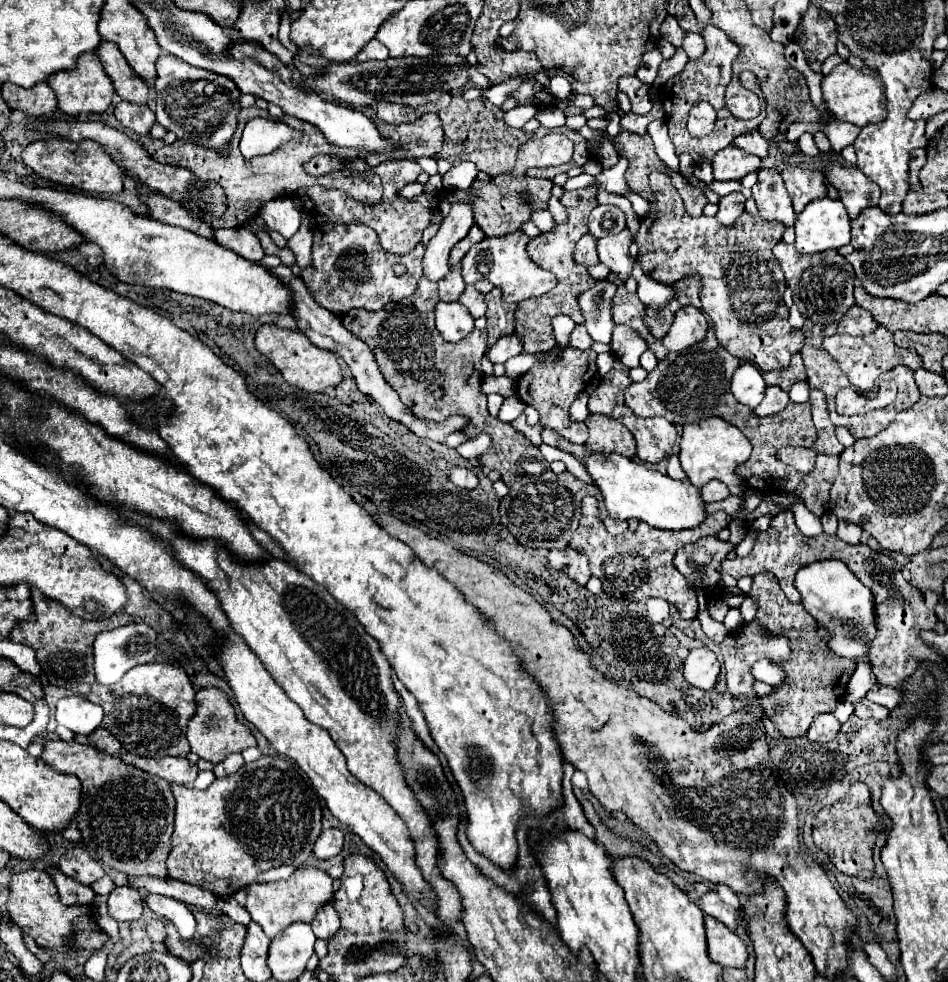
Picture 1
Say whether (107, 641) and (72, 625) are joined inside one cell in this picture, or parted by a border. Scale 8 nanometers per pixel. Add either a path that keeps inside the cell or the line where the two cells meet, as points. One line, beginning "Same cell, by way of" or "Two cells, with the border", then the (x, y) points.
Two cells, with the border (97, 684), (94, 672), (93, 645), (98, 634), (133, 623)

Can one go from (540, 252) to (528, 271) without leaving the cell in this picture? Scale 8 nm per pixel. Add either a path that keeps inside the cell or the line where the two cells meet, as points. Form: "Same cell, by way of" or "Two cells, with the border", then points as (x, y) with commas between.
Two cells, with the border (557, 278), (556, 275), (553, 275), (553, 272), (540, 268), (530, 258), (527, 245), (531, 240)

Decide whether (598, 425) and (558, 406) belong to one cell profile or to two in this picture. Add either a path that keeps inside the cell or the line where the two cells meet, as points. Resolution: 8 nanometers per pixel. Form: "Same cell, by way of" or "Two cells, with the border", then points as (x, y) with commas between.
Two cells, with the border (543, 429), (551, 428), (562, 438), (574, 444), (585, 444), (589, 436), (589, 430), (585, 423)

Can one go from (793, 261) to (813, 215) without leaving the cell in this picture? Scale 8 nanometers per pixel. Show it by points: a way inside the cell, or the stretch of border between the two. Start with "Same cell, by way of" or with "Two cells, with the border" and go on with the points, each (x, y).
Two cells, with the border (794, 244), (796, 250), (805, 255), (817, 254), (818, 252), (825, 252), (831, 249), (837, 250)

